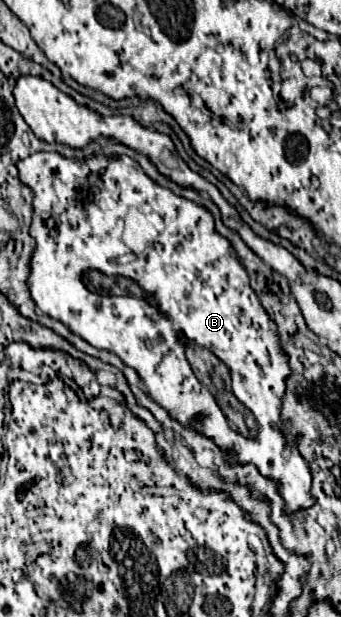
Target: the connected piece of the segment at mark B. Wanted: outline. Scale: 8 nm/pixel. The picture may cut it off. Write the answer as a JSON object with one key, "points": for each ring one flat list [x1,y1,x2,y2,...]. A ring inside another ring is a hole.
{"points":[[41,151,19,161,17,167,19,167,21,181,33,189,35,215,31,223,31,235,35,237,37,247,31,259,29,287,37,307,43,313,63,321,73,333,81,335,91,345,117,353,129,367,133,367,141,375,141,381,145,383,147,393,161,407,165,407,173,419,179,419,183,425,197,427,203,435,215,439,219,447,233,449,233,461,255,463,265,477,277,479,279,493,283,495,289,511,311,507,315,499,309,493,309,487,311,487,309,465,289,441,291,437,281,429,283,425,279,419,281,399,285,393,285,377,289,377,287,355,279,349,277,329,275,325,269,325,271,323,269,315,263,311,257,295,249,287,249,275,245,267,239,263,237,255,233,253,231,243,219,233,215,233,211,213,205,207,195,205,185,197,177,197,169,189,163,189,157,183,153,183,143,173,143,169,129,157,119,157,119,159,93,157,87,161,77,161,77,159,65,159,59,153],[129,207,139,207,141,213,157,213,165,223,165,231,159,233,157,239,147,243,143,255,130,254,129,249,123,255,122,233,124,218],[91,269,109,276,135,279,145,291,153,293,155,303,147,303,145,299,137,299,137,297,109,297,109,295,103,297,103,295,91,293,81,281,83,273],[179,335,185,335,187,339,193,339,199,345,211,349,229,367,229,373,233,375,235,397,243,405,247,405,247,409,257,419,259,433,255,439,245,439,237,431,229,429,227,419,223,411,219,411,213,395,193,375],[197,413,203,413,201,423,193,421]]}

